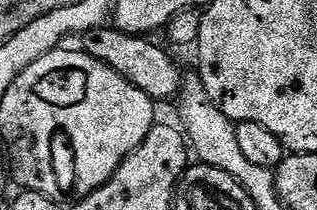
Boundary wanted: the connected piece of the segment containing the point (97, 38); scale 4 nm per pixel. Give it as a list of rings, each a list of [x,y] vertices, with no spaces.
[[[100,27],[82,34],[81,41],[83,41],[82,52],[113,67],[113,71],[117,71],[117,75],[121,75],[126,81],[133,83],[133,87],[145,91],[145,95],[149,95],[152,101],[162,103],[162,101],[169,100],[171,96],[171,100],[176,96],[181,85],[179,65],[161,46],[154,45],[146,36],[123,33],[114,27]]]

